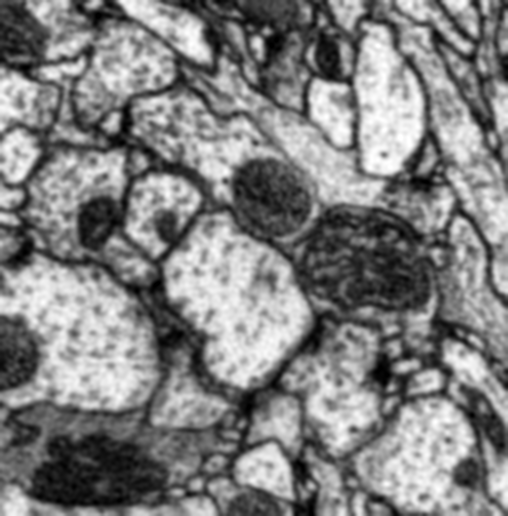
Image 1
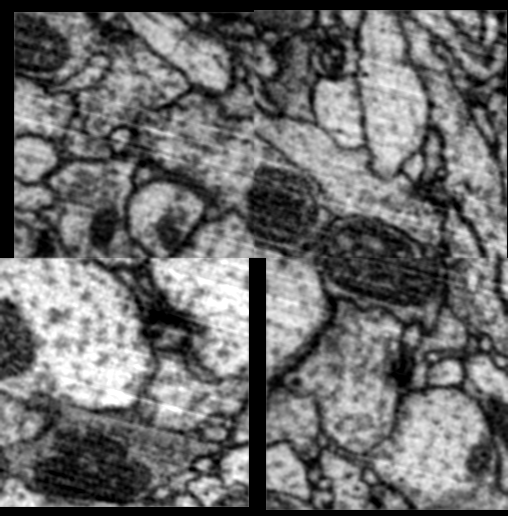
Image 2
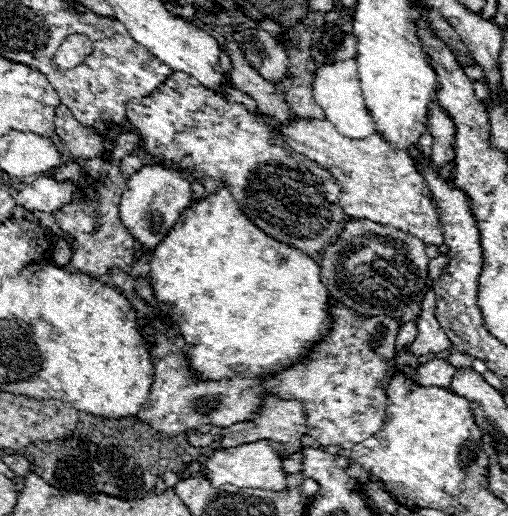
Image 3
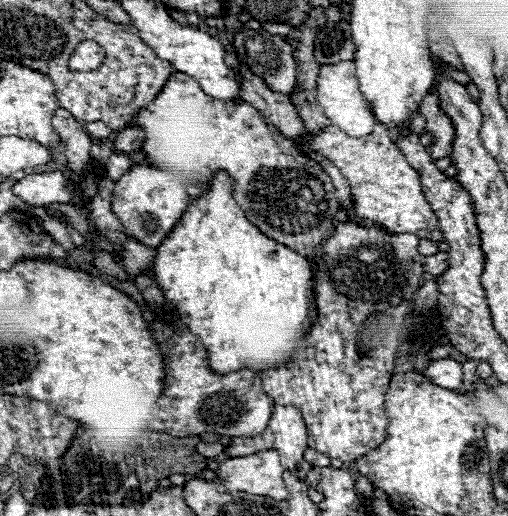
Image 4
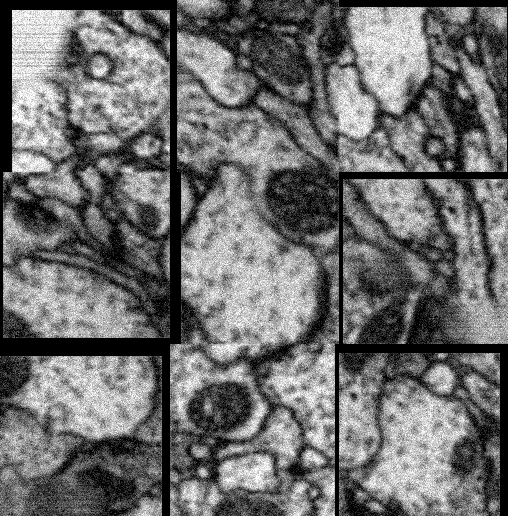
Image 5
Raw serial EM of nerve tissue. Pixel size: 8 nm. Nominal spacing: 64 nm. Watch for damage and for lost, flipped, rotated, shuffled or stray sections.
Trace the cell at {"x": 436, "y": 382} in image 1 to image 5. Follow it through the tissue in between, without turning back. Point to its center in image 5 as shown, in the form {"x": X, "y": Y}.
{"x": 442, "y": 378}

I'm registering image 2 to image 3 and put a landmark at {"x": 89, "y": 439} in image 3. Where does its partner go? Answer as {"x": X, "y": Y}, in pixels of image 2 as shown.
{"x": 76, "y": 440}

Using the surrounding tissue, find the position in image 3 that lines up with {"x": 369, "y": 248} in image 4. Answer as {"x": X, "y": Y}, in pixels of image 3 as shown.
{"x": 377, "y": 255}

